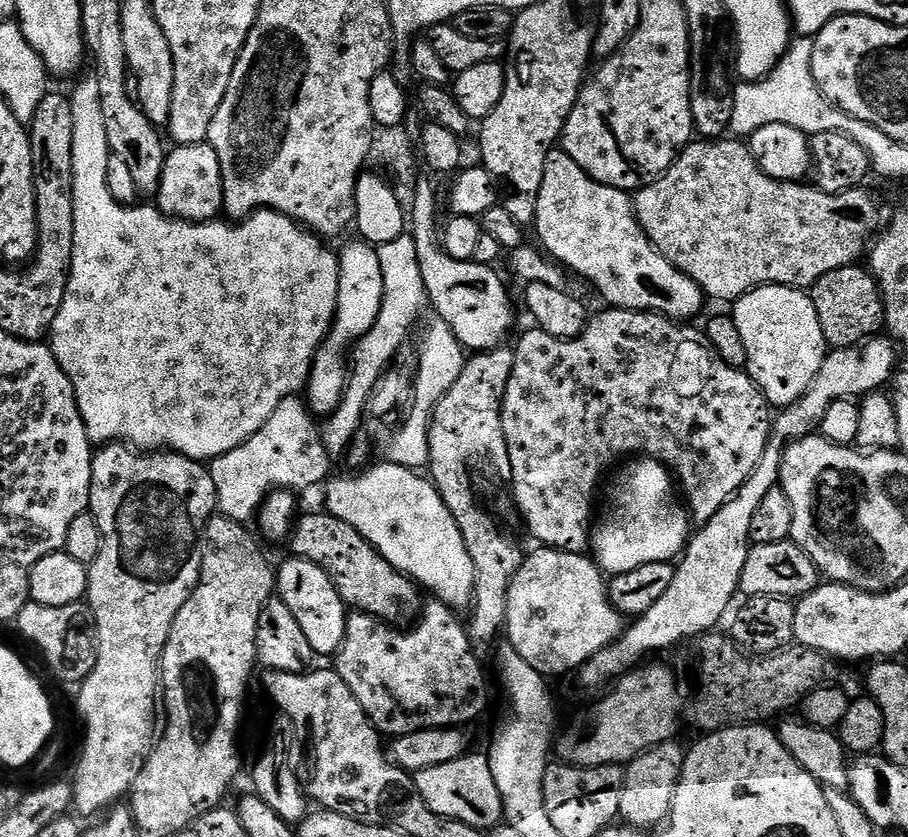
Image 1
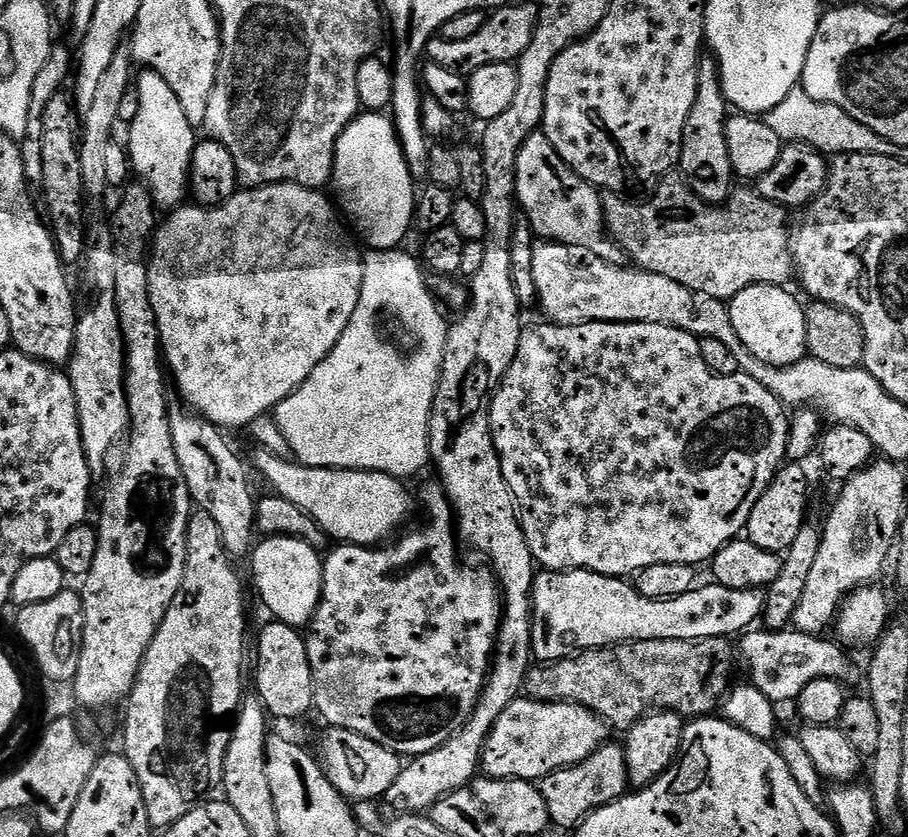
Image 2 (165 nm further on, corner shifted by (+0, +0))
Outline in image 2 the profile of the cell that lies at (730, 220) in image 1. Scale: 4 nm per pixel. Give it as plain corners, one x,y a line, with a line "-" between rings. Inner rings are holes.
665,178
660,181
656,191
651,193
650,198
643,202
633,202
631,199
625,198
623,195
615,192
604,192
602,199
604,201
604,226
609,236
619,244
620,249
624,251
625,257
635,267
654,274
662,274
666,278
674,278
674,282
678,282
682,286
686,286
695,292
702,294
710,294
710,298
718,298
725,302
731,301
732,297
737,296
742,290
746,290
746,286
754,286
755,284
779,284
787,285
788,279
793,279
794,265
792,262
792,236
790,235
790,224
788,228
789,209
778,206
774,202
770,202
766,198
762,198
762,194
757,192
755,187
740,186
733,191
728,198
726,204
704,204
702,198
698,198
692,193
692,189
688,187
683,179

